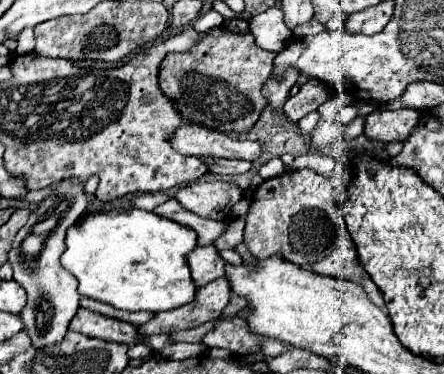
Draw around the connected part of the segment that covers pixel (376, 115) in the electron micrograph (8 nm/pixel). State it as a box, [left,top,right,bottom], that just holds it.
[364,109,420,141]

